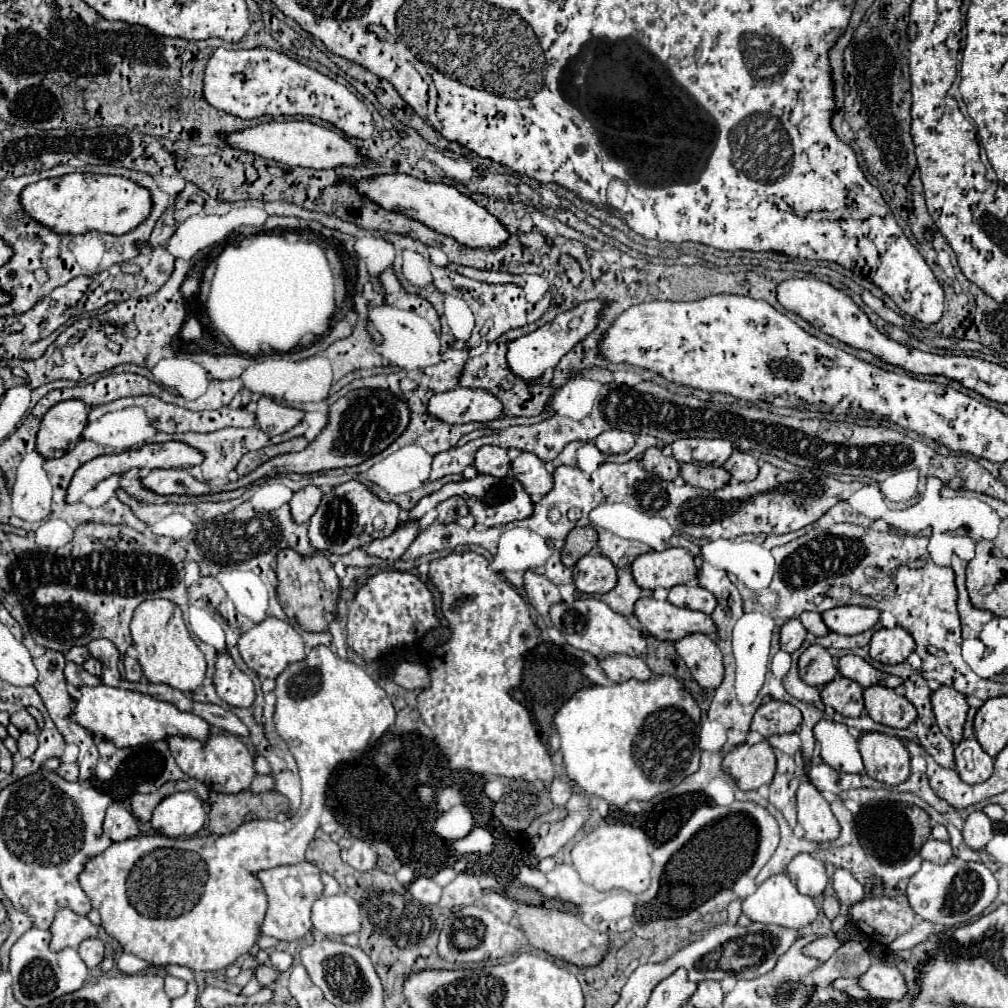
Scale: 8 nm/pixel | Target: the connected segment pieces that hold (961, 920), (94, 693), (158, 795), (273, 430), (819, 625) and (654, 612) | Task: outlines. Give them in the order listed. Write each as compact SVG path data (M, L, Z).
M953 858L947 864L933 864L925 860L921 870L911 876L905 896L917 916L937 926L963 926L997 898L997 880L983 862L963 862Z
M99 684L95 688L83 686L81 692L83 696L75 702L75 710L71 718L79 722L83 728L93 730L93 734L101 734L103 738L111 740L117 748L133 748L147 742L167 740L175 734L181 738L193 738L205 744L211 736L211 726L207 720L203 720L193 712L181 712L171 702L157 700L149 694L133 692L125 688L113 688L105 684Z
M167 782L165 786L161 786L161 788L159 788L157 792L153 792L153 794L133 794L133 798L131 798L133 816L139 818L141 822L147 822L147 820L151 818L153 810L155 810L155 806L157 806L163 798L167 798L169 794L173 794L173 792L177 792L175 782Z
M267 396L259 398L257 410L255 410L257 426L263 432L267 432L269 436L277 436L277 434L283 434L283 432L291 430L293 426L297 426L303 420L303 416L305 416L305 412L301 412L297 408L283 406L283 404L277 404Z
M803 612L803 614L799 616L799 620L801 620L803 626L807 628L807 632L811 632L811 634L815 634L815 636L825 636L825 634L829 632L827 626L823 624L819 612Z
M639 598L635 602L635 618L643 630L657 640L681 640L685 634L701 632L715 634L713 620L691 608L677 608L671 602L659 602L655 598Z

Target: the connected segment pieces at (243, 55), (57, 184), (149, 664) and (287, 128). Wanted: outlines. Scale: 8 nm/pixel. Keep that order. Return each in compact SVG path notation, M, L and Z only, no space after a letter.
M217 48L205 68L203 98L215 110L233 114L244 120L259 116L297 116L297 114L315 116L331 122L347 136L361 140L371 138L375 130L375 122L367 106L343 84L269 48L253 48L253 50Z
M65 174L61 178L39 180L23 188L21 206L37 224L57 234L85 234L91 230L105 234L127 234L137 228L151 210L151 196L139 184L121 176Z
M169 600L143 602L133 614L131 636L133 636L133 646L139 652L143 674L149 682L167 684L183 692L195 692L195 688L203 684L207 670L205 656L193 642L183 622L183 614L175 604L171 604Z
M267 122L259 124L241 132L233 132L227 136L227 144L233 148L277 160L287 166L303 166L303 168L335 168L335 166L355 166L365 164L367 158L357 152L353 144L347 142L347 138L339 136L333 130L327 130L323 126L311 124L311 122Z

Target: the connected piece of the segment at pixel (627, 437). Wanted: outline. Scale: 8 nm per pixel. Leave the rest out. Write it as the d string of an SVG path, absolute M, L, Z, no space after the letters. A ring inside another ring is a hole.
M607 430L595 438L595 446L603 454L623 454L631 450L635 444L635 436L631 432L621 432L621 430Z

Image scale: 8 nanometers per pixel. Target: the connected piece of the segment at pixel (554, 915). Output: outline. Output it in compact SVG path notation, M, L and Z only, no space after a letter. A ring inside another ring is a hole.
M521 904L517 908L517 918L519 918L521 928L533 948L539 948L563 962L569 962L569 964L575 964L581 968L597 966L609 950L609 936L605 932L589 928L587 924L581 922L579 916L575 916L571 912L547 910L547 908L539 908L539 906Z

